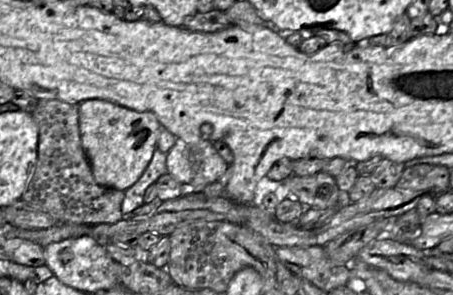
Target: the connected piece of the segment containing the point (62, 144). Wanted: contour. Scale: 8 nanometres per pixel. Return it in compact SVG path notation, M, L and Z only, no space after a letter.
M41 99L32 115L39 129L38 159L20 200L50 214L57 224L96 225L120 221L125 191L103 187L95 181L81 143L79 104Z

